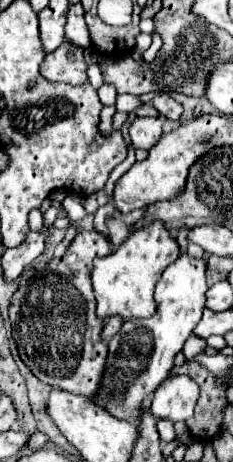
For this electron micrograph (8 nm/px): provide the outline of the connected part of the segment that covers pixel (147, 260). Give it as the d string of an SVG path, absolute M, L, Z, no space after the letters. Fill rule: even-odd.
M153 222L147 228L133 232L115 252L105 258L95 260L93 270L93 292L97 300L97 316L107 320L111 316L121 316L123 322L135 318L149 318L157 310L153 300L153 290L163 270L179 258L179 246L169 236L163 224Z

